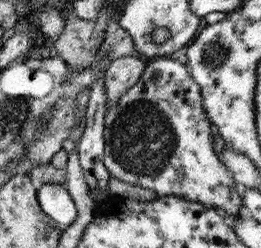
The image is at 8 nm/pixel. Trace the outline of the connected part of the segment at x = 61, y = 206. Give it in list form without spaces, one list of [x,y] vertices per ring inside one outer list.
[[[46,183],[36,190],[36,198],[44,214],[66,227],[74,222],[76,209],[64,184]]]

